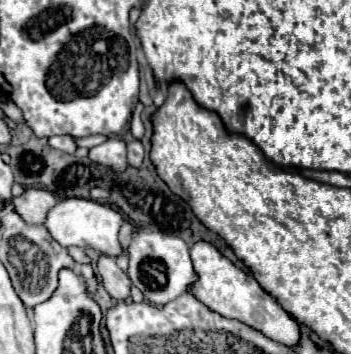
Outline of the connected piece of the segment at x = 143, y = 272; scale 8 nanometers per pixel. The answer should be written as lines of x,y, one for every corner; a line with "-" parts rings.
133,224
133,240
127,252
129,252
127,276
131,284
137,286
145,294
145,300
153,304
167,304
175,300
177,296
187,292
187,286
191,282
195,282
189,248
177,236
169,236
163,232
151,232
143,224

